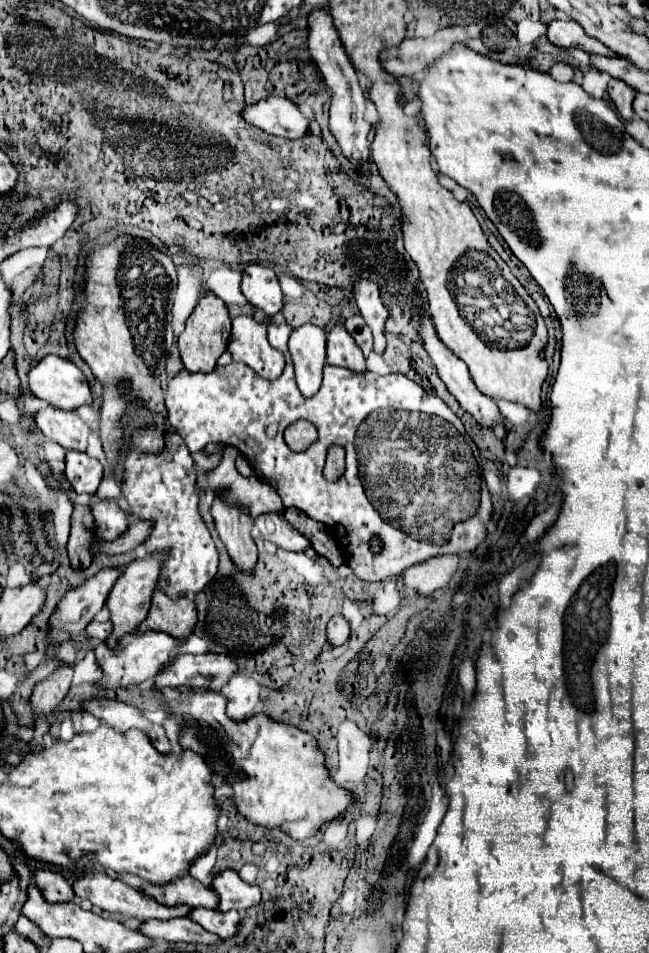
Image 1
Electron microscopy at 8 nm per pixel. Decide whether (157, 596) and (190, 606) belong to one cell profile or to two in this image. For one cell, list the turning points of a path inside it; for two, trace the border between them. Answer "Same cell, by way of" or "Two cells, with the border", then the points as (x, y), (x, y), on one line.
Same cell, by way of (179, 614), (183, 618)

